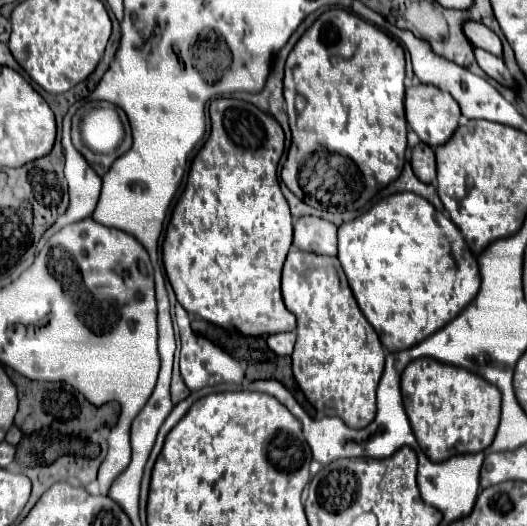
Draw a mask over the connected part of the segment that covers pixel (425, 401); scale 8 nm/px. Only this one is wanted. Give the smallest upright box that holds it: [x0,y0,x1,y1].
[401,358,501,462]

